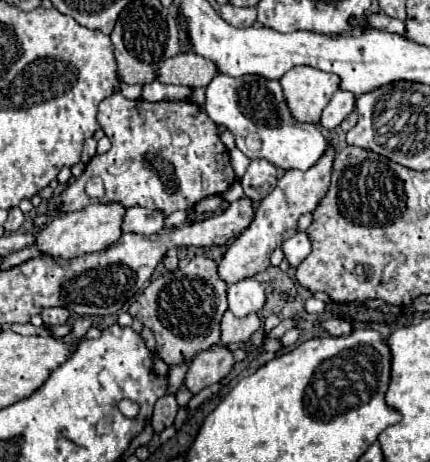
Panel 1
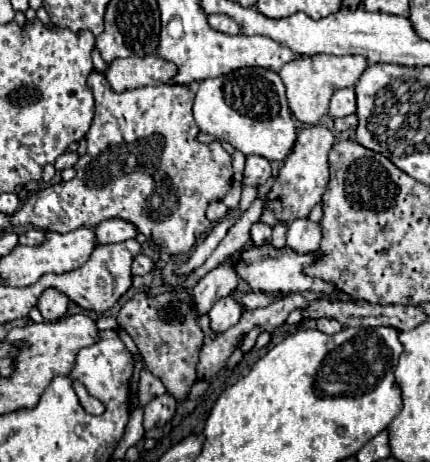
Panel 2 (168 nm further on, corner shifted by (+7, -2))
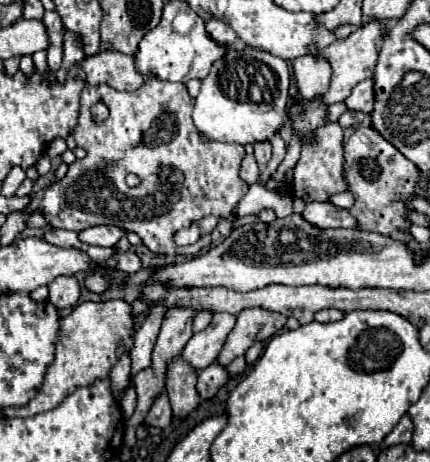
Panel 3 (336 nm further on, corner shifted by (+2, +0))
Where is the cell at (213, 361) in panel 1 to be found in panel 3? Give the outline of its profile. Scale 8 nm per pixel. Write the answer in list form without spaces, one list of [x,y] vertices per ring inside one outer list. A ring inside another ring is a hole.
[[[243,309],[237,315],[237,325],[229,333],[217,363],[219,365],[229,365],[235,357],[245,355],[245,351],[255,343],[255,341],[267,341],[271,339],[287,319],[279,319],[279,313],[267,311],[267,309]]]

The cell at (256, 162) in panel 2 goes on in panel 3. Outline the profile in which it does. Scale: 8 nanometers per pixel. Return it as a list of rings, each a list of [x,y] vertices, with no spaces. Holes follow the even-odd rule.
[[[261,143],[261,145],[253,145],[255,149],[255,159],[259,167],[265,167],[271,159],[271,143]]]

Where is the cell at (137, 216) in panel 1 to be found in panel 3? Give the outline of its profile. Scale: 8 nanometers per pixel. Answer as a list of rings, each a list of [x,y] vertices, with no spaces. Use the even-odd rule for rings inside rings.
[[[99,225],[99,227],[89,227],[79,233],[79,239],[87,245],[95,247],[115,247],[115,243],[125,237],[127,233],[121,227],[115,225]]]

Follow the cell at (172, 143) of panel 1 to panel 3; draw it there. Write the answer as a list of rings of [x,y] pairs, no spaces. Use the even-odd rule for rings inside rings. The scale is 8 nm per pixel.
[[[153,77],[133,93],[117,91],[109,85],[85,85],[81,93],[81,115],[75,129],[75,141],[79,147],[87,151],[87,157],[71,163],[67,175],[55,183],[55,189],[61,191],[61,213],[57,217],[47,215],[47,223],[51,227],[69,229],[77,233],[95,225],[117,225],[125,231],[137,233],[153,253],[163,253],[167,257],[197,255],[203,247],[211,245],[217,239],[227,237],[231,233],[229,211],[239,203],[239,199],[249,189],[249,185],[239,177],[239,165],[241,159],[245,157],[245,151],[241,145],[235,143],[219,141],[201,143],[197,127],[191,119],[193,101],[195,99],[187,93],[185,83],[161,81],[157,77]],[[99,101],[107,105],[109,117],[101,123],[95,123],[91,107]],[[127,173],[139,175],[141,185],[135,189],[127,187],[125,185]],[[209,215],[221,219],[209,235],[203,235],[199,241],[187,247],[179,247],[175,243],[175,233],[179,229],[189,229],[193,223]]]

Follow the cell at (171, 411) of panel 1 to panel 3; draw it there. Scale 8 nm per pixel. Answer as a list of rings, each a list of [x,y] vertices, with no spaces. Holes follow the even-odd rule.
[[[161,393],[161,395],[153,401],[153,405],[151,405],[151,409],[149,409],[147,417],[145,417],[145,423],[151,425],[151,427],[161,427],[161,429],[165,429],[165,427],[171,423],[171,419],[173,419],[173,411],[171,411],[169,399],[167,399],[165,393]]]

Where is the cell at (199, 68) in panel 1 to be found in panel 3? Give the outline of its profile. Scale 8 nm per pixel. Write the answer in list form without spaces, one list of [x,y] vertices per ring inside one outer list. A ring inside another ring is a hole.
[[[109,49],[101,51],[99,55],[85,57],[79,65],[81,69],[85,69],[89,85],[107,83],[119,91],[135,91],[143,87],[149,79],[153,79],[151,73],[139,73],[135,69],[133,55],[125,55]]]

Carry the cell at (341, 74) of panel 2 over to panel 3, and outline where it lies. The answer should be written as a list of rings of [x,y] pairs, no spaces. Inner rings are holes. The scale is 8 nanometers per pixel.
[[[369,21],[367,25],[363,25],[359,31],[351,33],[347,39],[335,41],[333,45],[329,45],[327,49],[317,53],[317,59],[323,59],[331,65],[333,73],[331,73],[331,83],[325,95],[321,95],[321,101],[325,105],[333,105],[333,103],[341,103],[345,101],[345,97],[349,95],[349,89],[353,89],[353,85],[371,79],[373,77],[373,69],[377,65],[377,43],[383,37],[383,29],[379,25],[379,21]]]

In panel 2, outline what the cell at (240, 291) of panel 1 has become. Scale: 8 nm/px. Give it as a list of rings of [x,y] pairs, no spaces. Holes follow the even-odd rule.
[[[224,297],[224,299],[216,301],[214,307],[208,311],[210,329],[216,335],[220,335],[226,329],[230,329],[232,325],[236,325],[240,321],[240,315],[242,315],[242,307],[232,297]]]

